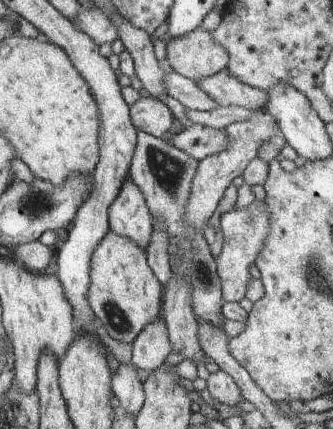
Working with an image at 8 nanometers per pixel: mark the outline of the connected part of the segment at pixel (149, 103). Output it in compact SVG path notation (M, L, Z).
M154 96L141 97L129 106L129 110L137 130L144 130L158 138L168 134L174 124L172 111Z

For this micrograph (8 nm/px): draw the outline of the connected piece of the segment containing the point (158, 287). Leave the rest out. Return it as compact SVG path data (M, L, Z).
M109 229L102 242L98 242L98 246L94 248L94 254L90 256L90 286L88 286L88 304L96 317L102 321L106 332L114 340L132 344L150 322L161 317L162 296L162 283L152 272L145 251L130 238L118 236Z

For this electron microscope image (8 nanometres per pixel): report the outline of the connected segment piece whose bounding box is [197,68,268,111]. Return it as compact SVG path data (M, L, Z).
M228 68L208 78L202 78L197 85L218 107L242 107L258 111L260 108L264 109L267 104L266 91L242 84L230 74Z

